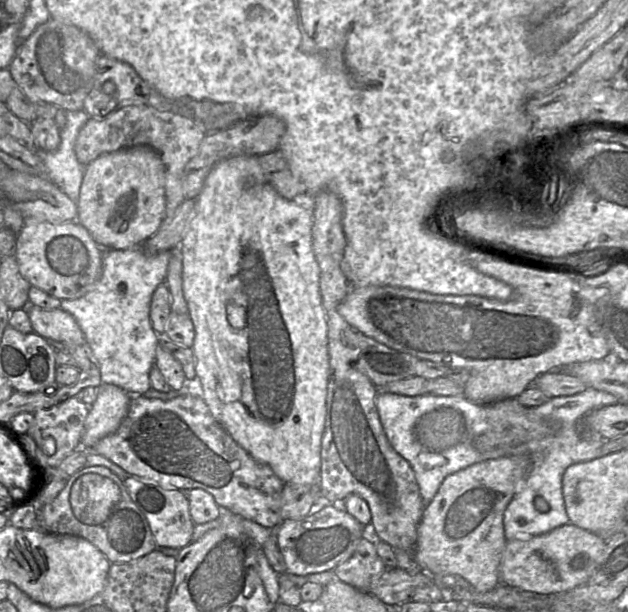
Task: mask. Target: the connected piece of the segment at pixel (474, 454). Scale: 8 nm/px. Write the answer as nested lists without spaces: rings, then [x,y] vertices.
[[[378,392],[376,395],[376,406],[377,406],[377,411],[379,414],[379,418],[380,418],[383,430],[385,432],[385,435],[386,435],[389,443],[400,456],[402,456],[405,460],[407,460],[409,462],[409,464],[411,465],[411,467],[415,473],[415,478],[418,483],[420,495],[425,504],[425,507],[433,499],[433,497],[438,492],[441,484],[446,479],[446,477],[448,477],[449,475],[452,475],[453,473],[455,473],[459,470],[462,470],[466,467],[469,467],[469,466],[476,464],[478,462],[481,462],[481,461],[485,461],[485,460],[489,460],[489,459],[496,459],[496,458],[504,457],[504,456],[514,456],[514,455],[509,455],[507,446],[495,448],[494,450],[487,452],[487,453],[481,453],[475,449],[475,447],[473,446],[473,439],[477,434],[479,434],[485,430],[485,426],[487,424],[487,415],[486,415],[486,406],[487,405],[482,405],[482,404],[472,402],[472,401],[468,400],[464,395],[437,396],[437,395],[433,395],[431,393],[427,393],[424,395],[410,397],[410,396],[393,394],[393,393],[389,393],[389,392]]]

